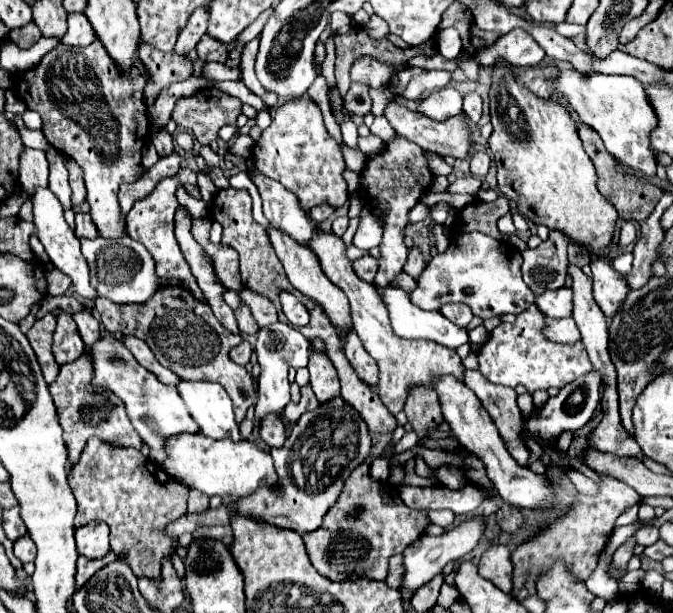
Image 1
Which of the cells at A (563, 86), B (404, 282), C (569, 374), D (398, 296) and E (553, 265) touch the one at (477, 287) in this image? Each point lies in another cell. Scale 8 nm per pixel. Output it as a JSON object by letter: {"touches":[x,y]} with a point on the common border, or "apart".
{"A":"apart","B":{"touches":[415,287]},"C":{"touches":[525,309]},"D":{"touches":[419,307]},"E":{"touches":[525,281]}}

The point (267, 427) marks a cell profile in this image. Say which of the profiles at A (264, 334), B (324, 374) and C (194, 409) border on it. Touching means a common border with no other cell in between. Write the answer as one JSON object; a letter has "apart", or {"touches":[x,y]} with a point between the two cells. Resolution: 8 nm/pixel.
{"A":{"touches":[268,414]},"B":"apart","C":"apart"}

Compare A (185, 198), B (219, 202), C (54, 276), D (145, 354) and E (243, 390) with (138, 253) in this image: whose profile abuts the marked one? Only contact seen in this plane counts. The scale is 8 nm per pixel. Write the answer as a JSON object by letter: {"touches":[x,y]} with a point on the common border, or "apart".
{"A":"apart","B":"apart","C":"apart","D":"apart","E":{"touches":[128,302]}}

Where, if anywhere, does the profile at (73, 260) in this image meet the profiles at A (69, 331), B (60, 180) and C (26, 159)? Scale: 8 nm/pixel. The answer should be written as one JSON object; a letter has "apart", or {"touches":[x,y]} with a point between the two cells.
{"A":"apart","B":{"touches":[56,197]},"C":{"touches":[38,186]}}

